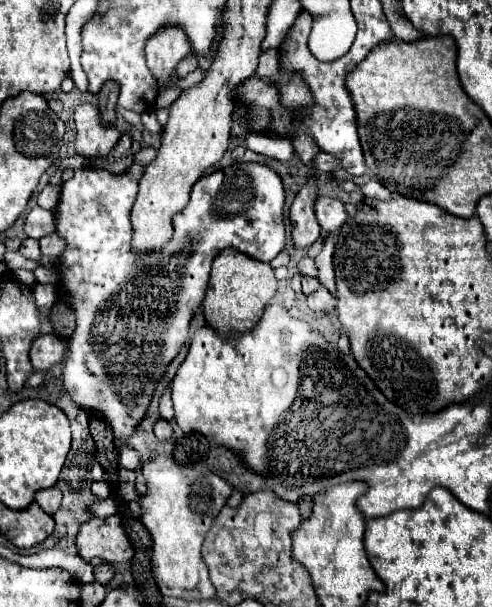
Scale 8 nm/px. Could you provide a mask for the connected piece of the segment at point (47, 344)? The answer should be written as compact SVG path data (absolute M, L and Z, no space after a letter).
M39 335L37 339L33 339L31 343L31 351L29 351L29 361L35 369L51 369L53 365L61 363L65 357L65 341L61 341L55 335Z

